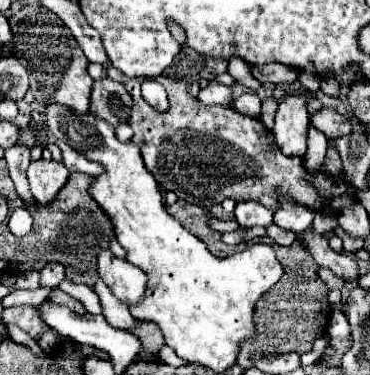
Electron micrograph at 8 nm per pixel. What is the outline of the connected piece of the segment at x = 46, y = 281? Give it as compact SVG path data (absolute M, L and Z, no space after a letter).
M49 262L39 272L39 286L43 286L43 288L55 288L63 278L65 278L65 268L61 264L57 264L57 262Z

